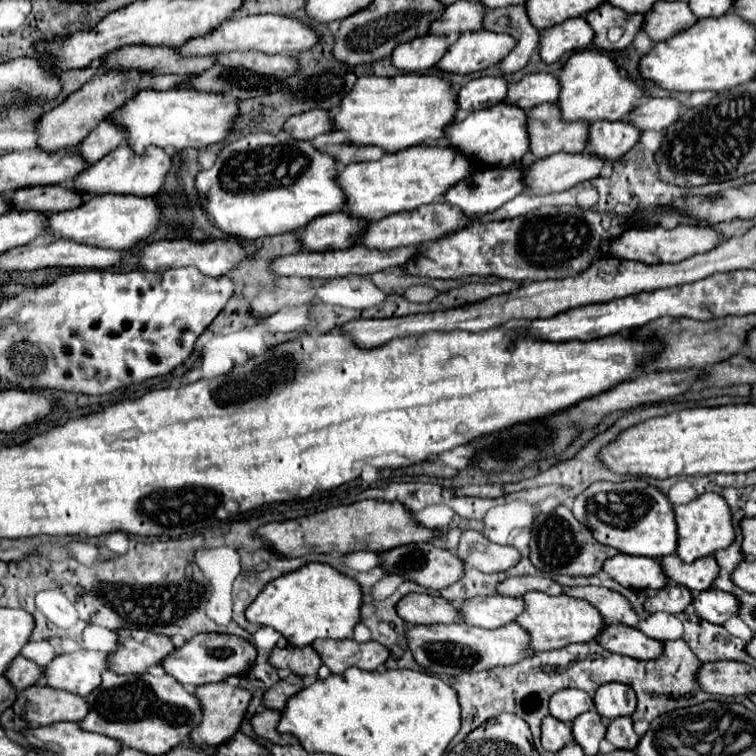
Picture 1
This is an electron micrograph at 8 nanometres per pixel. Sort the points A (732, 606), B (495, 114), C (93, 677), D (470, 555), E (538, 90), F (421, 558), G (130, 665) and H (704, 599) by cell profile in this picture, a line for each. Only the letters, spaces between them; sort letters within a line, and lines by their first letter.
A H
B
C
D
E
F
G

